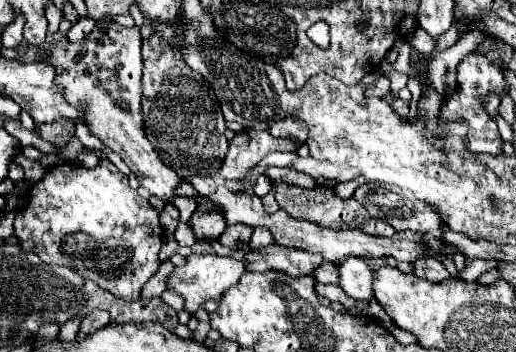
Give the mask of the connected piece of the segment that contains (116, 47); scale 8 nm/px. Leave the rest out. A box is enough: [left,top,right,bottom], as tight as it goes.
[45,21,181,203]

